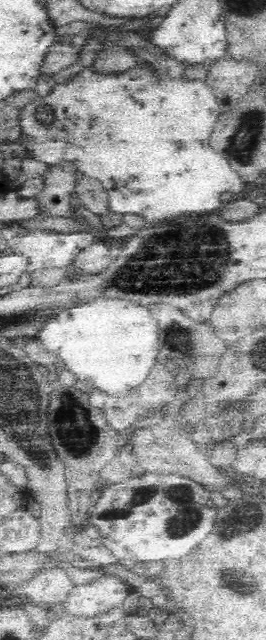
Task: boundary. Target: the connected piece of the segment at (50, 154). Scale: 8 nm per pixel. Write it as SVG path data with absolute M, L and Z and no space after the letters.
M94 66L82 69L80 73L76 73L72 79L66 79L62 85L54 85L52 91L44 97L36 97L32 99L18 115L18 124L22 130L21 141L24 142L30 157L47 166L56 165L60 161L69 161L76 165L78 171L82 171L85 176L96 178L106 190L107 200L109 203L109 211L114 213L142 215L148 226L154 221L164 221L164 219L174 219L176 215L182 213L204 213L204 211L214 211L220 209L222 205L222 193L233 193L234 196L244 189L244 182L239 175L232 169L229 162L222 157L220 153L216 153L210 145L210 135L214 132L216 121L220 113L220 105L214 91L206 85L204 79L184 79L184 77L176 77L176 79L162 79L156 75L156 70L152 67L135 67L132 66L126 71L104 73L94 69Z

